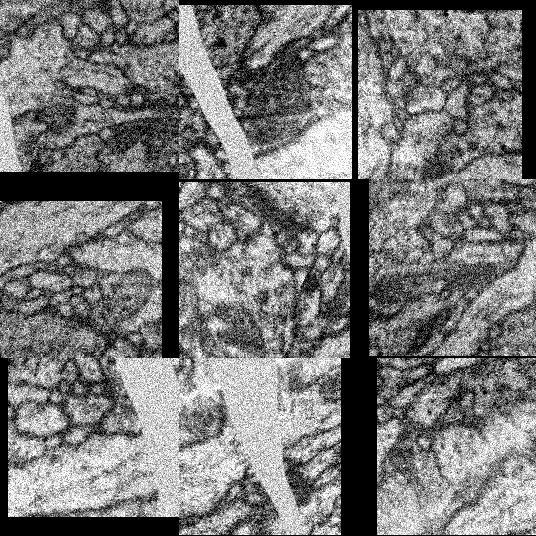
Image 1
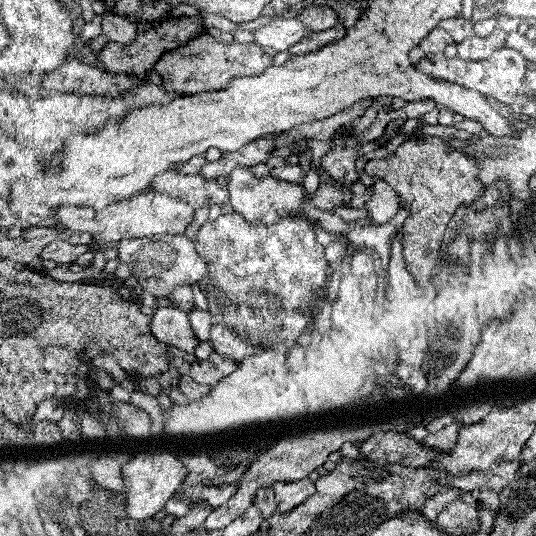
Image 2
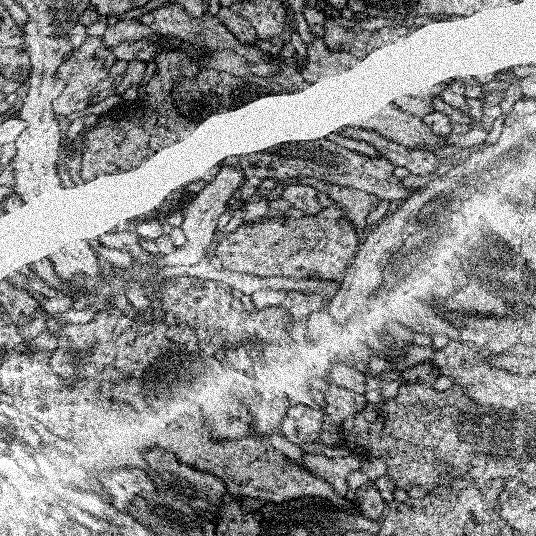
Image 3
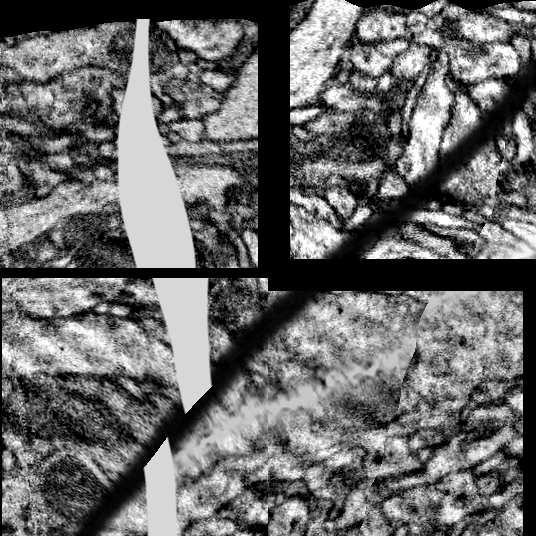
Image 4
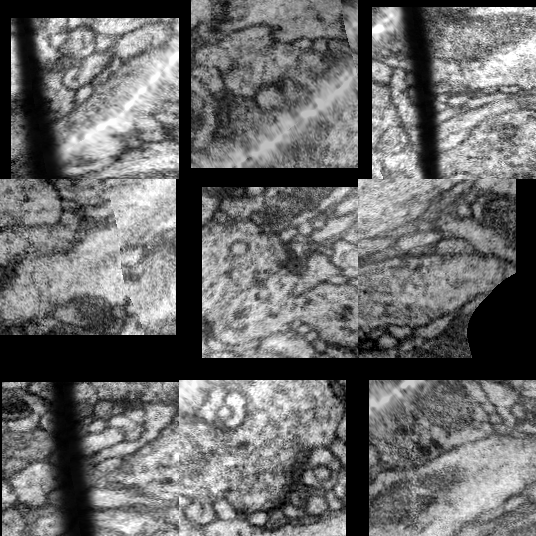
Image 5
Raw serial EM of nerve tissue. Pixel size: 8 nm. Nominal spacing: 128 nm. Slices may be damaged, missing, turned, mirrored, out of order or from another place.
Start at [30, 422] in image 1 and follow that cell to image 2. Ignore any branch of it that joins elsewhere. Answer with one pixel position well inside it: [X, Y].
[282, 34]

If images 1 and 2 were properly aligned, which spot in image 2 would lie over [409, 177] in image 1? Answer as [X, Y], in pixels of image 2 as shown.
[81, 118]

